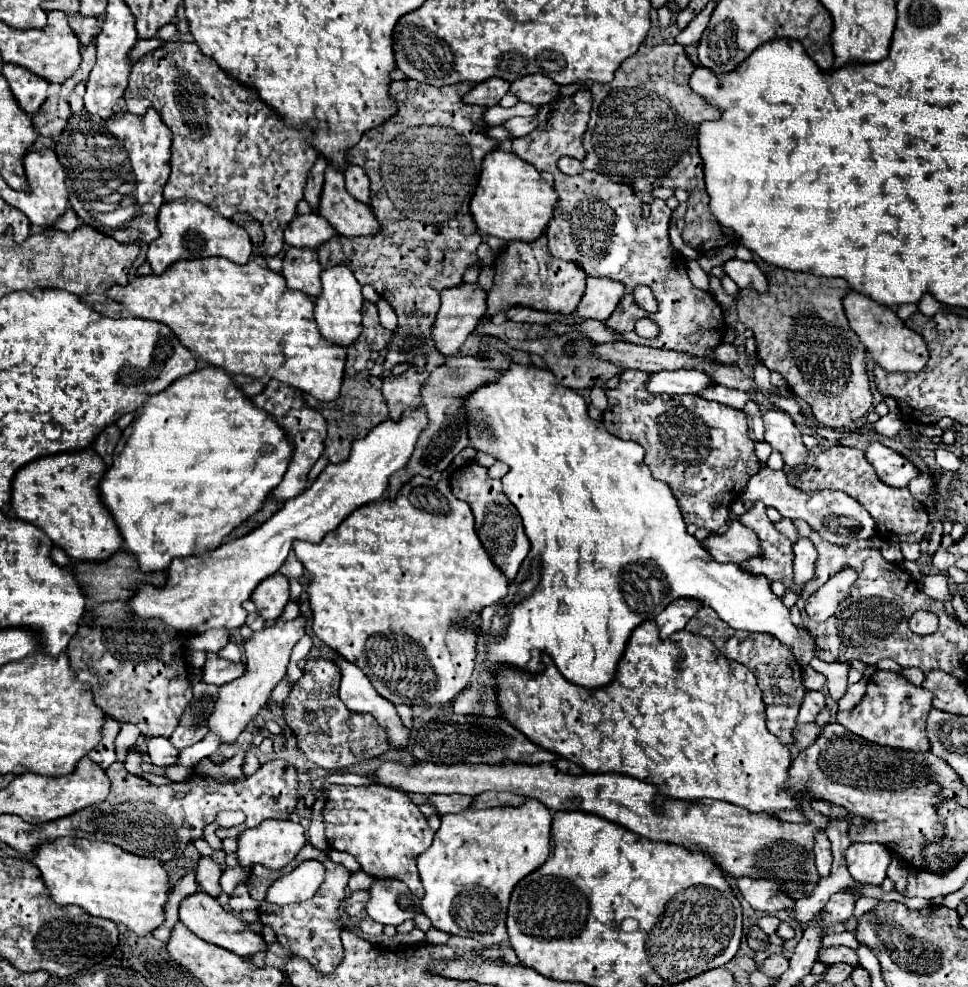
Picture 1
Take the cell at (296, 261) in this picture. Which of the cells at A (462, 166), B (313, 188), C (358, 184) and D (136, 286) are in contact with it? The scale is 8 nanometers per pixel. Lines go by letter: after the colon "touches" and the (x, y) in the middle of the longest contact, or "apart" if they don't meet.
A: touches (318, 259)
B: apart
C: apart
D: touches (292, 289)

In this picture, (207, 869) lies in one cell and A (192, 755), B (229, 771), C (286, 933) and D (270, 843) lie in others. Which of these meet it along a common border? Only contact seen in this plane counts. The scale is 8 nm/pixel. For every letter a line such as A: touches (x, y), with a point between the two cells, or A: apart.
A: apart
B: apart
C: apart
D: apart

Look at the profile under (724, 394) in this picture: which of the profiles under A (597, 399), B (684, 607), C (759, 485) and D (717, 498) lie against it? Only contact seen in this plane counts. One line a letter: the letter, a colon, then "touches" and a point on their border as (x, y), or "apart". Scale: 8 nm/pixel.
A: apart
B: apart
C: apart
D: touches (719, 402)

